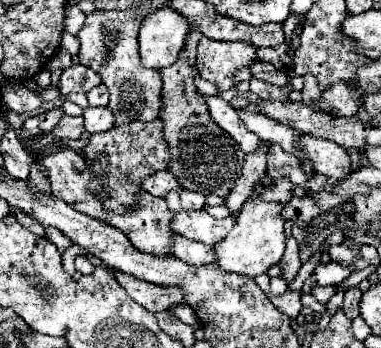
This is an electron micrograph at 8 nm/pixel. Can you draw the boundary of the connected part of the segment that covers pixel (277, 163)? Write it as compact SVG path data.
M272 145L268 151L268 175L276 179L290 179L294 185L304 187L306 175L302 173L302 167L298 165L298 159L292 153L286 153L280 145Z

